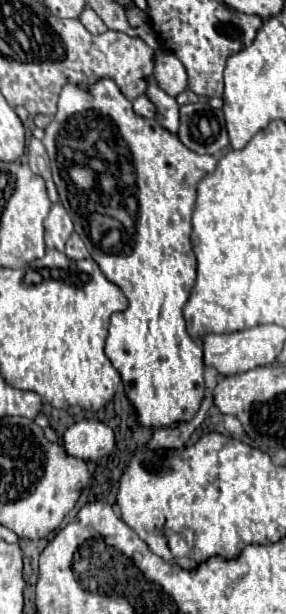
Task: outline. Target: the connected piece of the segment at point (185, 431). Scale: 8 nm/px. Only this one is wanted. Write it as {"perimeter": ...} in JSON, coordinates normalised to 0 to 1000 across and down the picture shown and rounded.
{"perimeter":[[[731,643],[710,650],[703,666],[689,669],[689,676],[661,689],[633,689],[612,699],[542,699],[514,728],[521,731],[633,731],[654,721],[654,715],[668,712],[668,705],[703,692],[703,686],[717,682],[717,673],[738,660],[745,660],[745,650]]]}

